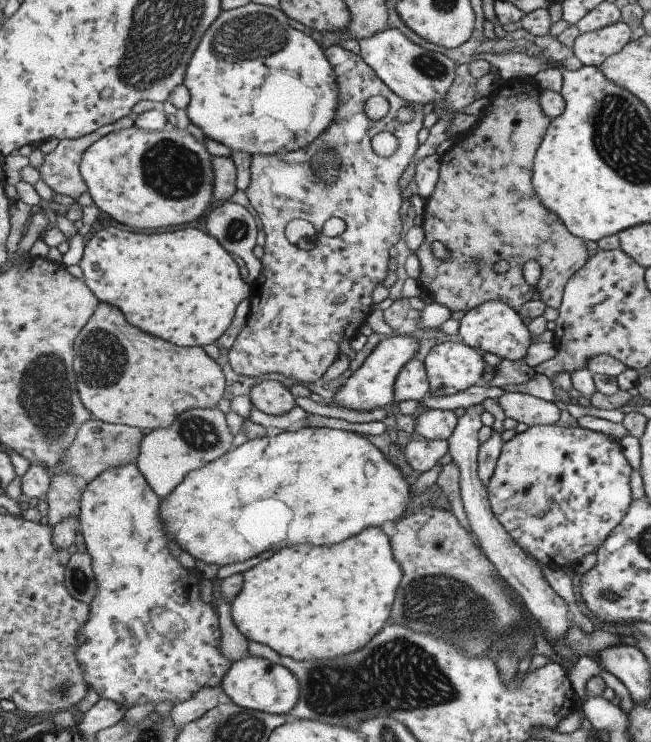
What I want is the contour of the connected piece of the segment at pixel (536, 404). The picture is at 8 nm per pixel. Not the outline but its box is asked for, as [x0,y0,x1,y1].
[496,392,559,426]

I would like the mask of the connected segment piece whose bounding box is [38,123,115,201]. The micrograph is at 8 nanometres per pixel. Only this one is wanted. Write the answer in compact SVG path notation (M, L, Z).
M115 124L101 126L97 130L76 139L61 139L51 152L43 155L39 166L40 179L56 195L69 196L77 200L86 186L79 174L79 162L82 154L100 138L115 130Z

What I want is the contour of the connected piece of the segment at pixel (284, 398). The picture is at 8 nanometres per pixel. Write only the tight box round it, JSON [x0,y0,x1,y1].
[249,380,296,416]

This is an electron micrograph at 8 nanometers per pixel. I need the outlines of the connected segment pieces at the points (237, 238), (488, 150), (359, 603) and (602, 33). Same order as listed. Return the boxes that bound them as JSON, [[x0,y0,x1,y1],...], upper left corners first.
[[205,201,261,287],[414,80,588,312],[229,526,401,661],[571,20,632,67]]

